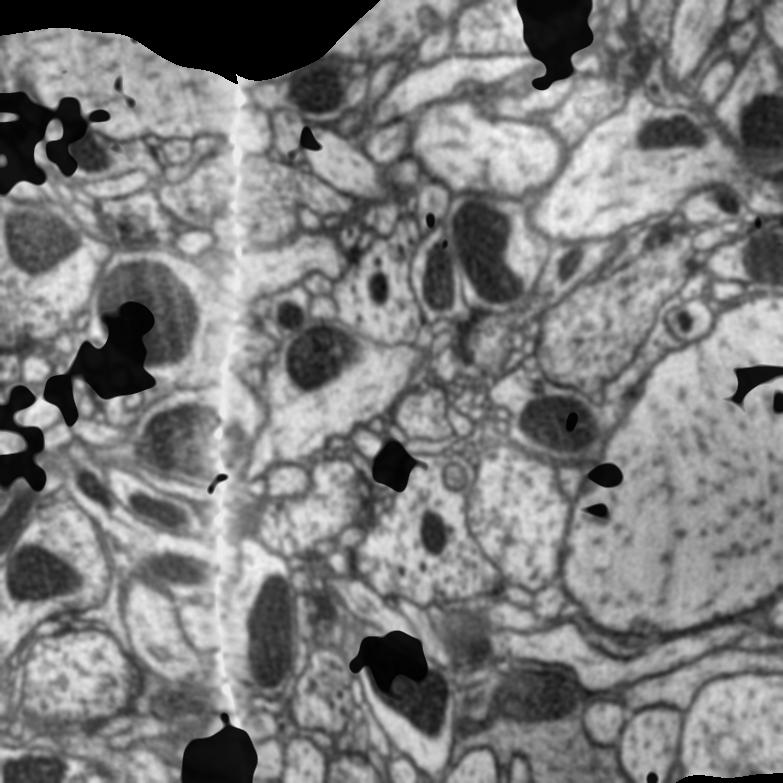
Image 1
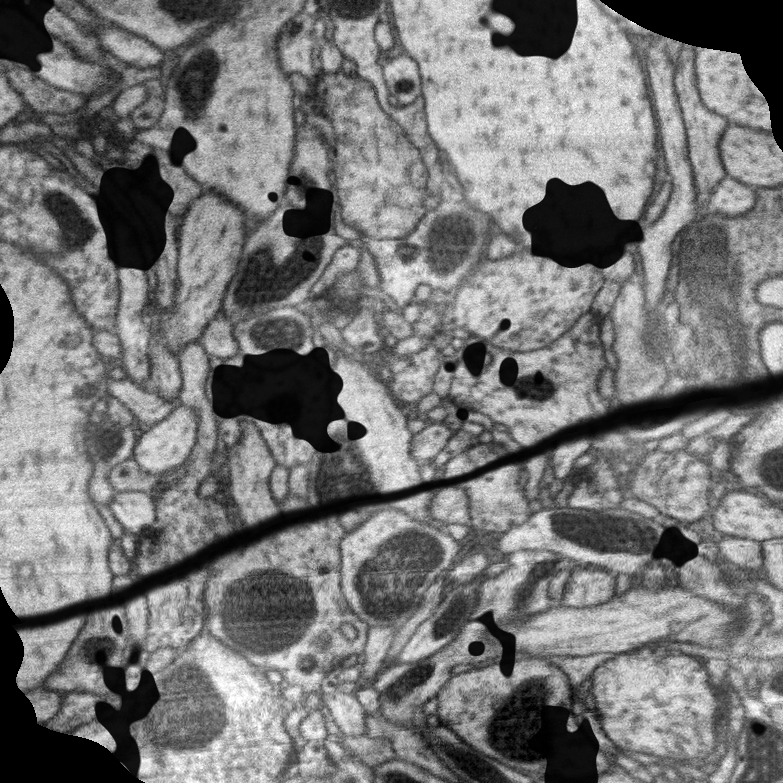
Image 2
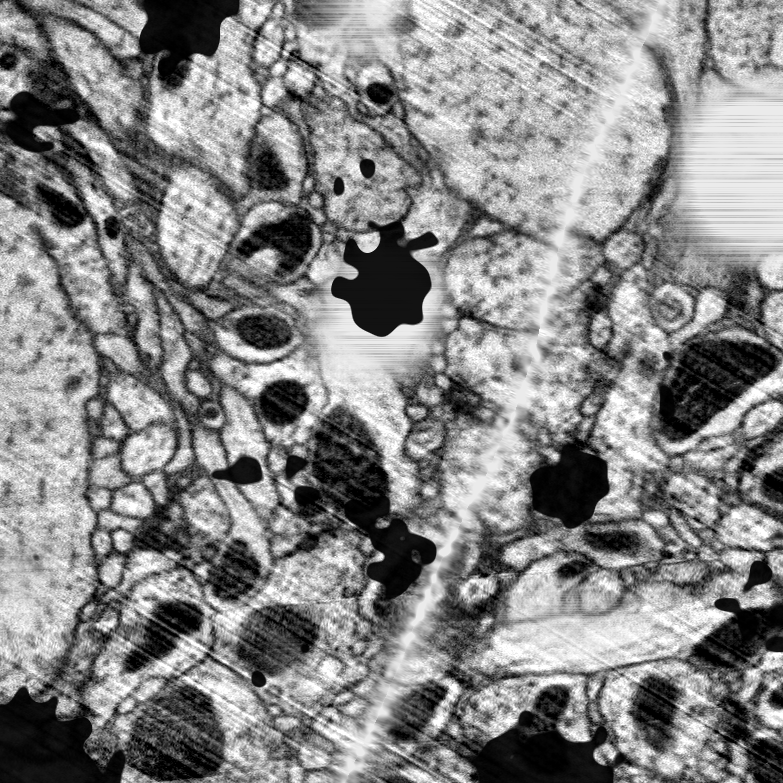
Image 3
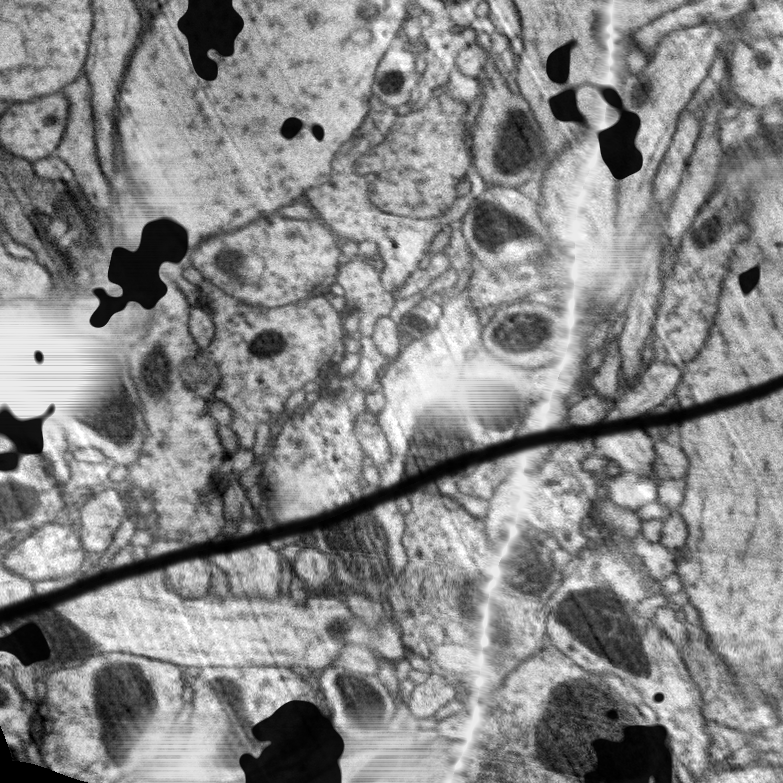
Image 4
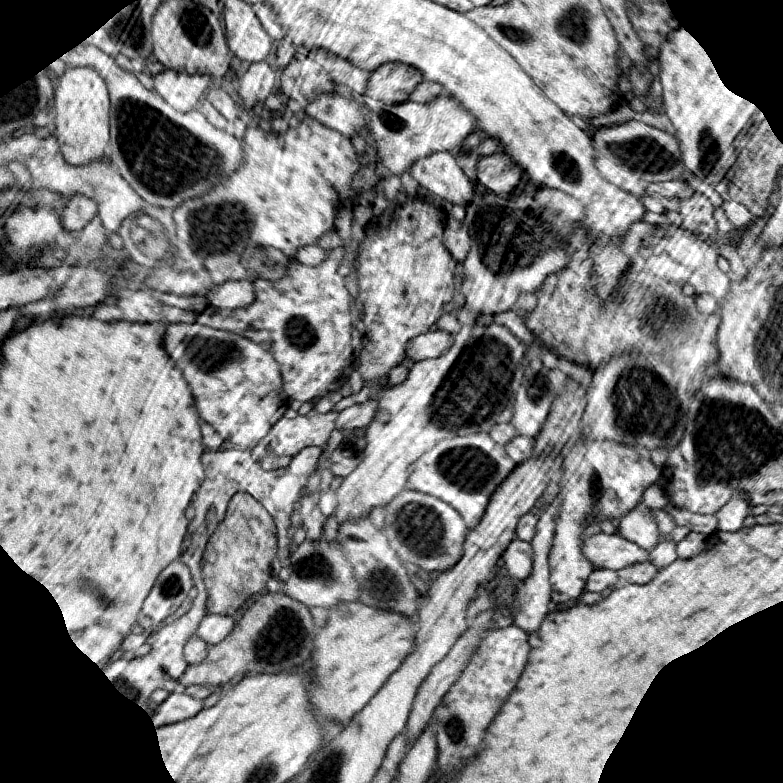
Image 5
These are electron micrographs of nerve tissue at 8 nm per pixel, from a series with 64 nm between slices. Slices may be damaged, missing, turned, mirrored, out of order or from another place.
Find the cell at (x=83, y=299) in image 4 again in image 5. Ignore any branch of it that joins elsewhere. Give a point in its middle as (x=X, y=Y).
(x=115, y=199)

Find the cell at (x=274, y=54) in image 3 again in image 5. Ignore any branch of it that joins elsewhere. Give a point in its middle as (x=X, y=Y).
(x=177, y=706)

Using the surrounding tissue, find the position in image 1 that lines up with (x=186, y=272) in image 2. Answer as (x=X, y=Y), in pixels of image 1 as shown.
(x=502, y=135)

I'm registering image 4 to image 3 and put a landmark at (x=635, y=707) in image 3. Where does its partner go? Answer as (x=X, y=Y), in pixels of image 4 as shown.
(x=145, y=706)

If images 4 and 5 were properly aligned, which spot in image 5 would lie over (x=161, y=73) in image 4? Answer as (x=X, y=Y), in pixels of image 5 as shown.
(x=21, y=419)

